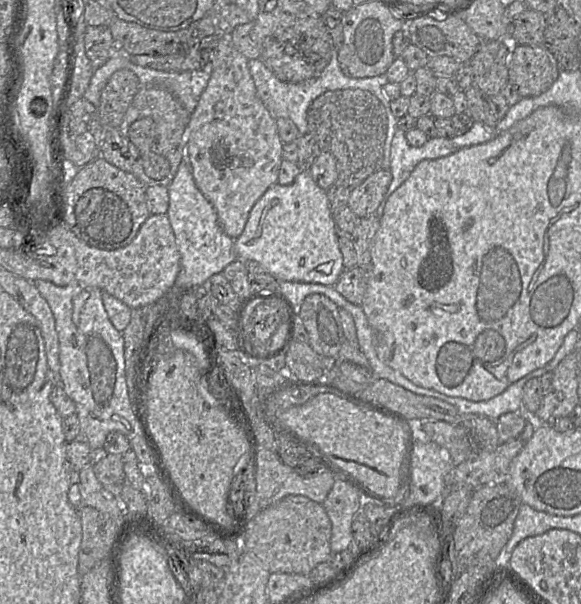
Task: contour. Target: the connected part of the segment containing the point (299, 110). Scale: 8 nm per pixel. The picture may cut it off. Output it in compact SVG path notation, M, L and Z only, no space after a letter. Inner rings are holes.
M334 46L330 62L323 69L319 76L310 78L301 82L284 82L278 79L260 59L251 59L248 61L249 70L256 86L258 95L265 107L274 118L288 118L297 126L300 135L308 133L307 110L310 104L320 95L330 90L358 88L372 92L376 97L384 93L384 85L388 79L386 74L373 77L354 78L346 76L338 62L339 48Z

